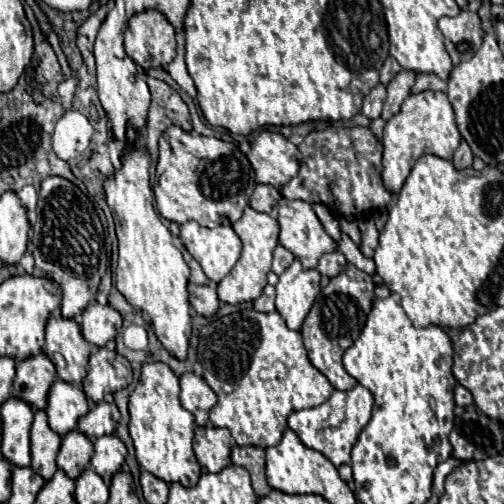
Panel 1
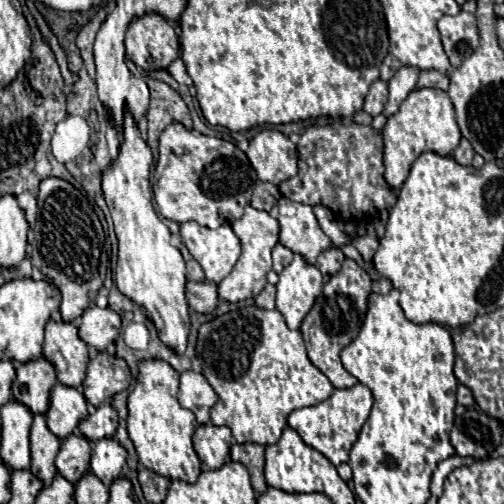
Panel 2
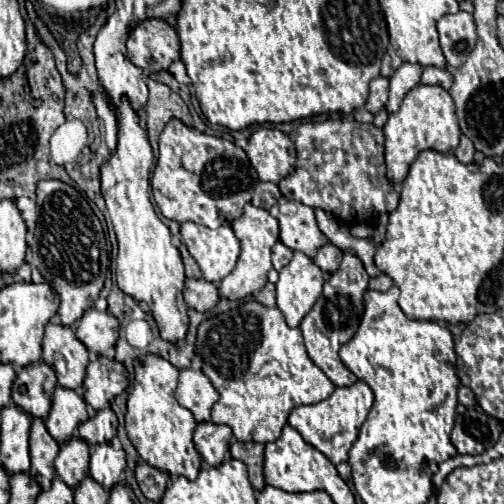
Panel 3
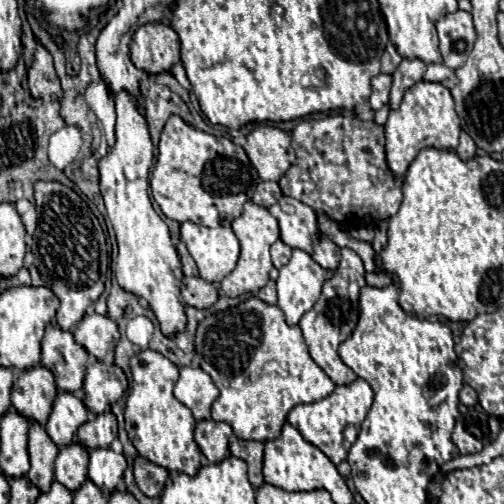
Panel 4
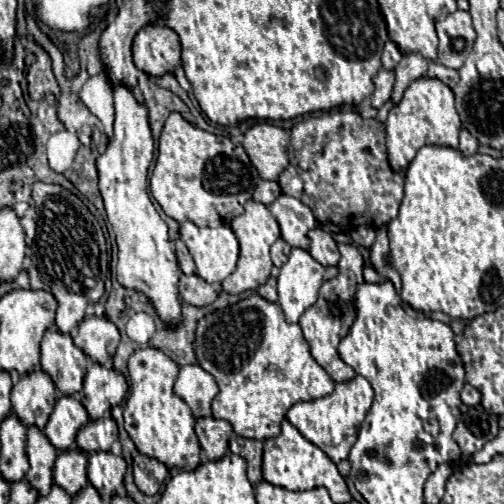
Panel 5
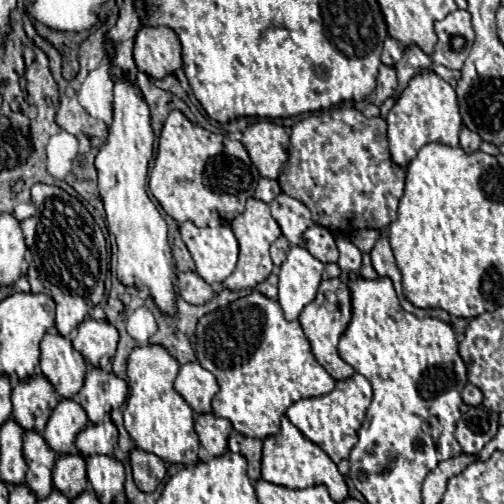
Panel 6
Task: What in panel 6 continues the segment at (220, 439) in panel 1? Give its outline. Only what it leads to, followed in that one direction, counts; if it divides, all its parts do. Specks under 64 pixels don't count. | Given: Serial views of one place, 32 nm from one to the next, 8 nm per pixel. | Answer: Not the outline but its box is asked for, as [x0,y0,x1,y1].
[196,414,232,456]

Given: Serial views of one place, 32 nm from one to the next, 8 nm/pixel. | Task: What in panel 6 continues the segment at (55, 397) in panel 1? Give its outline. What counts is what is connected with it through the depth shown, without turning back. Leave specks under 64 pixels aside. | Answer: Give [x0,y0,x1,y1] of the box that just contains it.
[42,400,88,456]

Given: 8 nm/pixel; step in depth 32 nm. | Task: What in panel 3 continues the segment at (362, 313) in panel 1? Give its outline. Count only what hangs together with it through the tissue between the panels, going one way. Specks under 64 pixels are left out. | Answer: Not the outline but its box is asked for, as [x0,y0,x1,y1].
[300,254,368,386]

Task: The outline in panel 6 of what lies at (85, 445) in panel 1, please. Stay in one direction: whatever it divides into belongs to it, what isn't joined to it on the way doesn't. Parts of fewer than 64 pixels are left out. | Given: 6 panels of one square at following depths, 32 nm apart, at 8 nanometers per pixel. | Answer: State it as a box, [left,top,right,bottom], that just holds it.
[52,452,88,500]

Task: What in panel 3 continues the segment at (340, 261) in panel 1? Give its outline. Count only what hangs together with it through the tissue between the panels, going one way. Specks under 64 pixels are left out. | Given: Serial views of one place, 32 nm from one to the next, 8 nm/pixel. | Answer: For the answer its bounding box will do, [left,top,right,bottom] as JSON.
[314,242,342,272]

